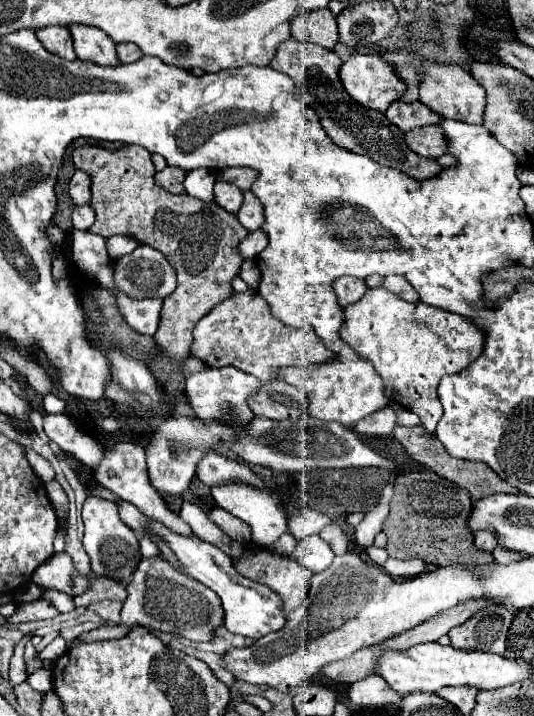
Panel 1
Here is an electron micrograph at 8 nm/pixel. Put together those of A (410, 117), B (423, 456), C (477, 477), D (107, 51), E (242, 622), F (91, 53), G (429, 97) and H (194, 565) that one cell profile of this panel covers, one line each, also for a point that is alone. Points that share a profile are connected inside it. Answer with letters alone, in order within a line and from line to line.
A
B C
D F
E H
G

